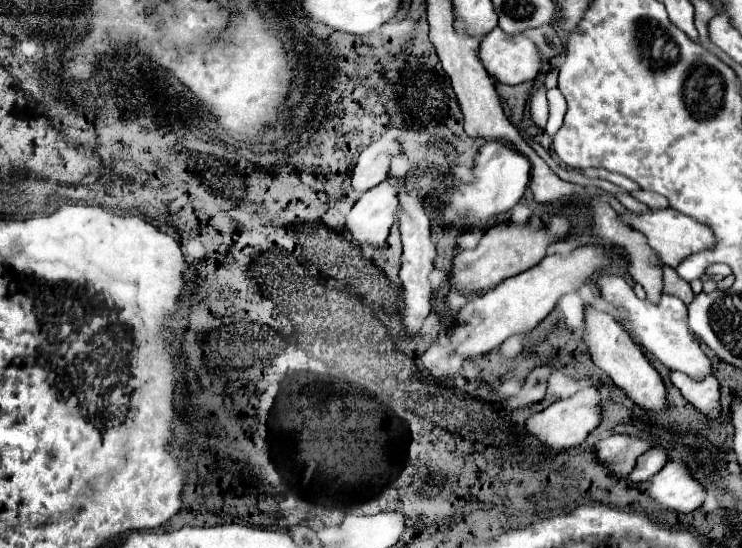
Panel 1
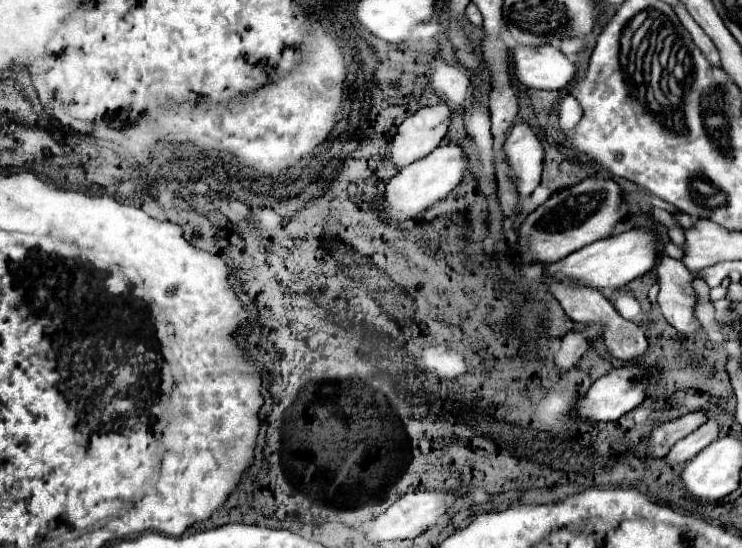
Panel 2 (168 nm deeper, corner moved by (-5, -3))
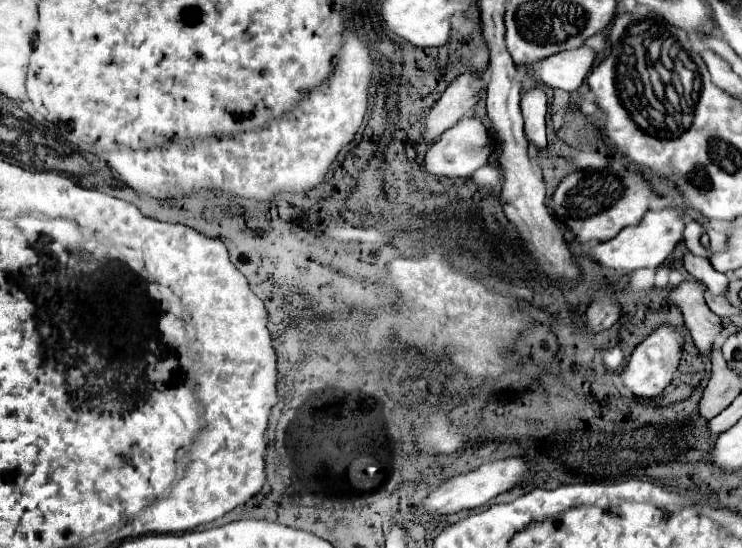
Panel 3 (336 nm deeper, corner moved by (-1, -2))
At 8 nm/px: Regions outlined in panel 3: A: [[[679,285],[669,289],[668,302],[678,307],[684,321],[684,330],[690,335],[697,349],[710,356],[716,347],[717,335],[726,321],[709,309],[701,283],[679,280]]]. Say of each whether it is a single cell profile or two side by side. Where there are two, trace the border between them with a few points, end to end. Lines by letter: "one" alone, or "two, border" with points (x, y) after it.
A: one

